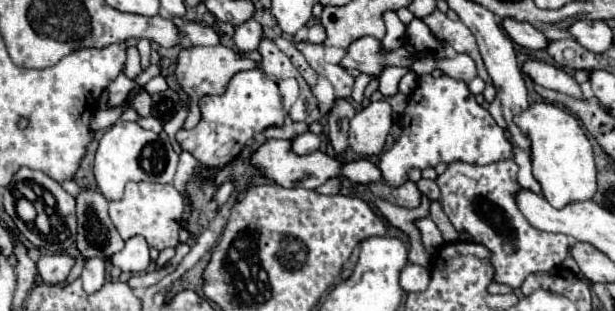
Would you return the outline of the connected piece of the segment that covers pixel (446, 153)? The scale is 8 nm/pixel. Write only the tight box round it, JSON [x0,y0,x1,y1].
[379,75,513,187]

